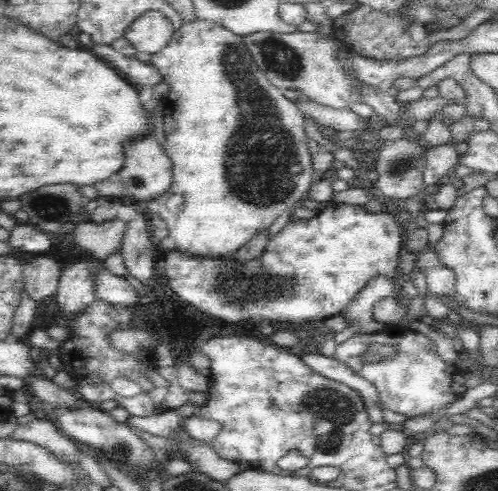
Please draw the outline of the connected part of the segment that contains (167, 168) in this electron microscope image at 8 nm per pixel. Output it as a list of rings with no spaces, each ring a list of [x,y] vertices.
[[[152,134],[126,142],[123,154],[124,162],[116,175],[122,183],[122,196],[126,197],[127,201],[150,201],[168,190],[172,180],[172,161],[166,155],[163,145]]]

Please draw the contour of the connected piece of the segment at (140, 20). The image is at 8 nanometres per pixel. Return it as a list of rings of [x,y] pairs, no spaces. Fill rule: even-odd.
[[[159,10],[142,12],[134,22],[126,28],[123,37],[138,52],[156,54],[172,40],[174,29],[167,16]]]

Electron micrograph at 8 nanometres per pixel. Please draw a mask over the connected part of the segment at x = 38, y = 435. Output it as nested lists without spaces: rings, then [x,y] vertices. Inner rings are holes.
[[[36,418],[18,424],[11,437],[16,440],[27,440],[39,444],[62,460],[76,462],[78,448],[76,448],[74,441],[60,432],[54,423],[47,421],[45,418]]]

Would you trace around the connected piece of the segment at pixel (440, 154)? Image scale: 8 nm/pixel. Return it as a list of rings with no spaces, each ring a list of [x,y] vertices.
[[[452,144],[429,147],[426,150],[423,170],[424,186],[432,186],[438,182],[438,178],[454,169],[458,160],[458,154]]]

